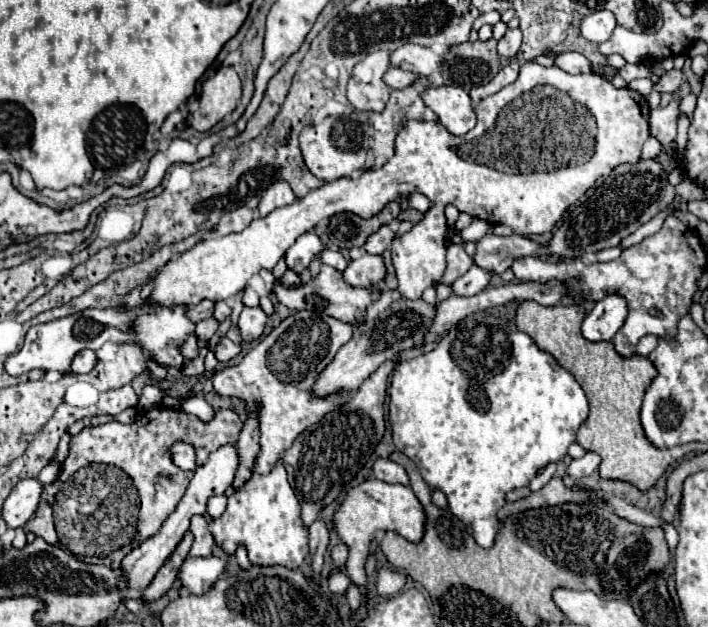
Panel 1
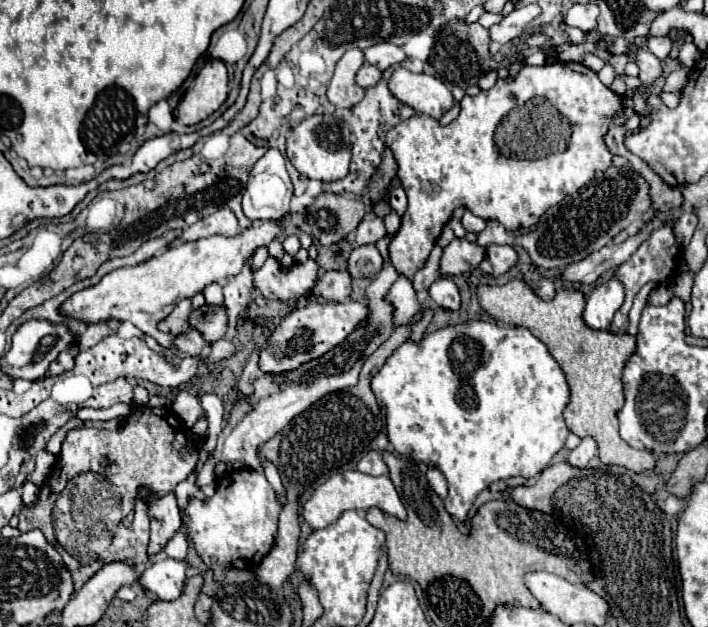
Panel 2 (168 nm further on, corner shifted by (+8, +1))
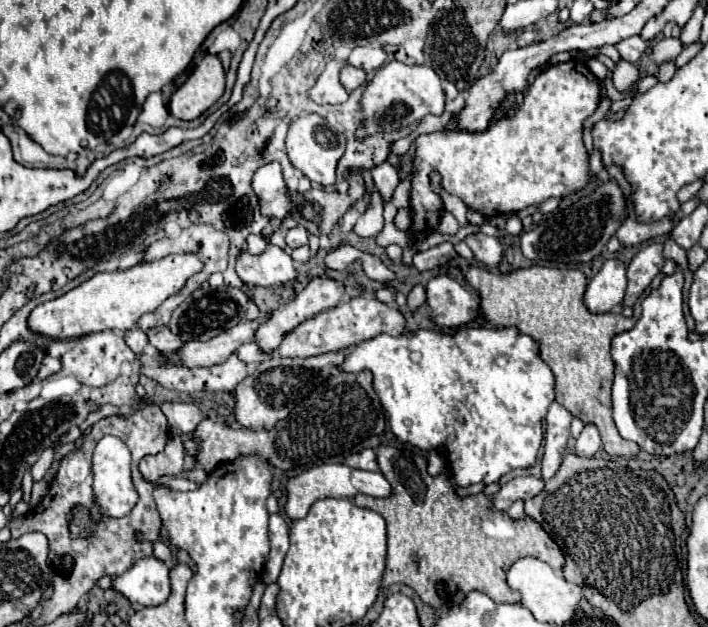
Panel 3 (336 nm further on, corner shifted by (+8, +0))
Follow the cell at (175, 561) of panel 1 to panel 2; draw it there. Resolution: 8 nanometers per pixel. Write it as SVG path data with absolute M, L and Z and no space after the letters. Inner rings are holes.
M138 488L138 498L148 504L150 528L152 528L148 554L154 556L166 546L166 540L170 540L170 536L174 536L180 530L182 526L180 508L178 508L174 492L154 498L154 492L150 488Z

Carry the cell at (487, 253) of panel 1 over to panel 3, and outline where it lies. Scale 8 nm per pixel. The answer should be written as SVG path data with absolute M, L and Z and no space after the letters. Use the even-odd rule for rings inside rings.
M446 241L434 249L416 253L414 255L414 267L418 271L428 271L434 267L442 267L442 265L446 265L446 259L456 259L456 257L458 257L458 253L454 251L454 245Z

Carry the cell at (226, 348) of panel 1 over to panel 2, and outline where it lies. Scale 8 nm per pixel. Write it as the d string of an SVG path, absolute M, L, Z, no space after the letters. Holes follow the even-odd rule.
M186 330L186 332L182 332L182 334L178 334L178 336L174 338L172 346L174 346L176 350L188 354L188 356L196 356L196 354L200 354L200 350L202 350L202 346L204 346L204 340L202 340L202 336L198 336L198 332Z

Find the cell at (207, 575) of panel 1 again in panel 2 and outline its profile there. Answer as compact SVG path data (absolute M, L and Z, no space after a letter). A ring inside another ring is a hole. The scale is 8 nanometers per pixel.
M160 558L154 560L138 578L138 584L152 592L158 600L176 600L182 594L182 584L186 580L186 562Z

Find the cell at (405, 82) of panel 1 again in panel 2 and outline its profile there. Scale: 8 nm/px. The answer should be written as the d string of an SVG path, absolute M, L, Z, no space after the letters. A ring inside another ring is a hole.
M362 64L360 70L356 72L356 84L362 88L368 88L370 84L376 84L382 78L382 72L374 68L372 64Z

